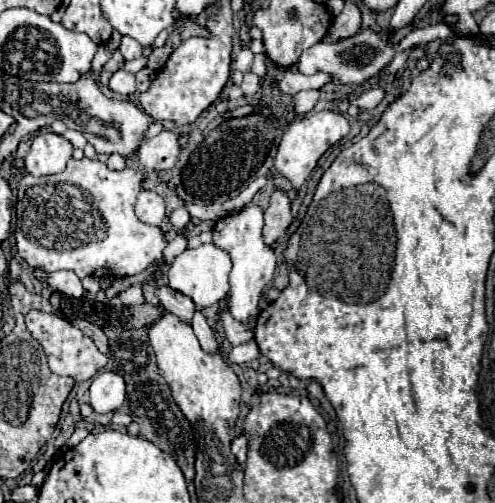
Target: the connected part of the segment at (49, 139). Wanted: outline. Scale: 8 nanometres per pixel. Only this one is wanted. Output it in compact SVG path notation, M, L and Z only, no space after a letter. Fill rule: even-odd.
M54 132L38 134L24 158L24 168L32 176L58 174L72 158L72 150L72 144Z

